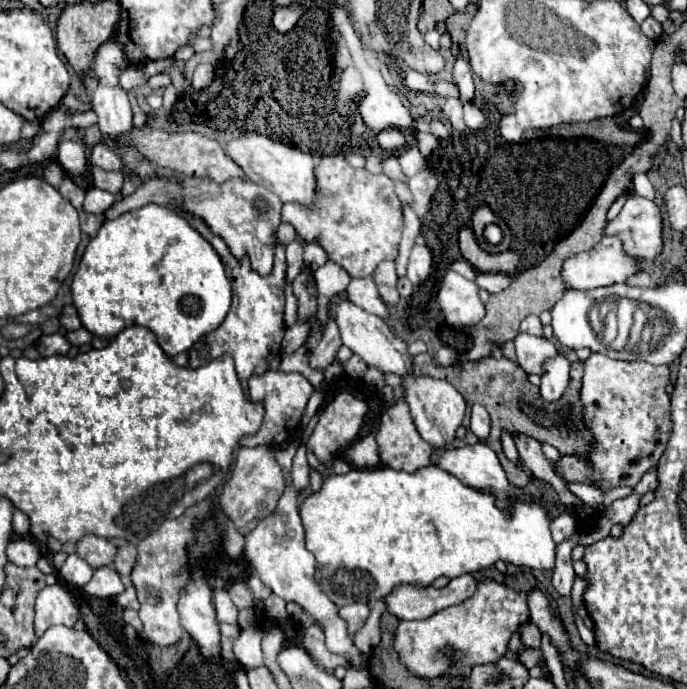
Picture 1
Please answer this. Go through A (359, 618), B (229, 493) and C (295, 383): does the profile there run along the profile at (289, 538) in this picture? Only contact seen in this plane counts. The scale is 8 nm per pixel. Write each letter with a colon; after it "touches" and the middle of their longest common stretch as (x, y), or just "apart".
A: touches (345, 623)
B: touches (278, 498)
C: touches (283, 441)

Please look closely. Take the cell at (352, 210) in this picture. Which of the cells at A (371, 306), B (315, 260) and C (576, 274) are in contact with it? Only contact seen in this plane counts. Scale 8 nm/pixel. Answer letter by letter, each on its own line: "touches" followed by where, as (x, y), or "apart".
A: touches (361, 277)
B: touches (320, 247)
C: apart

